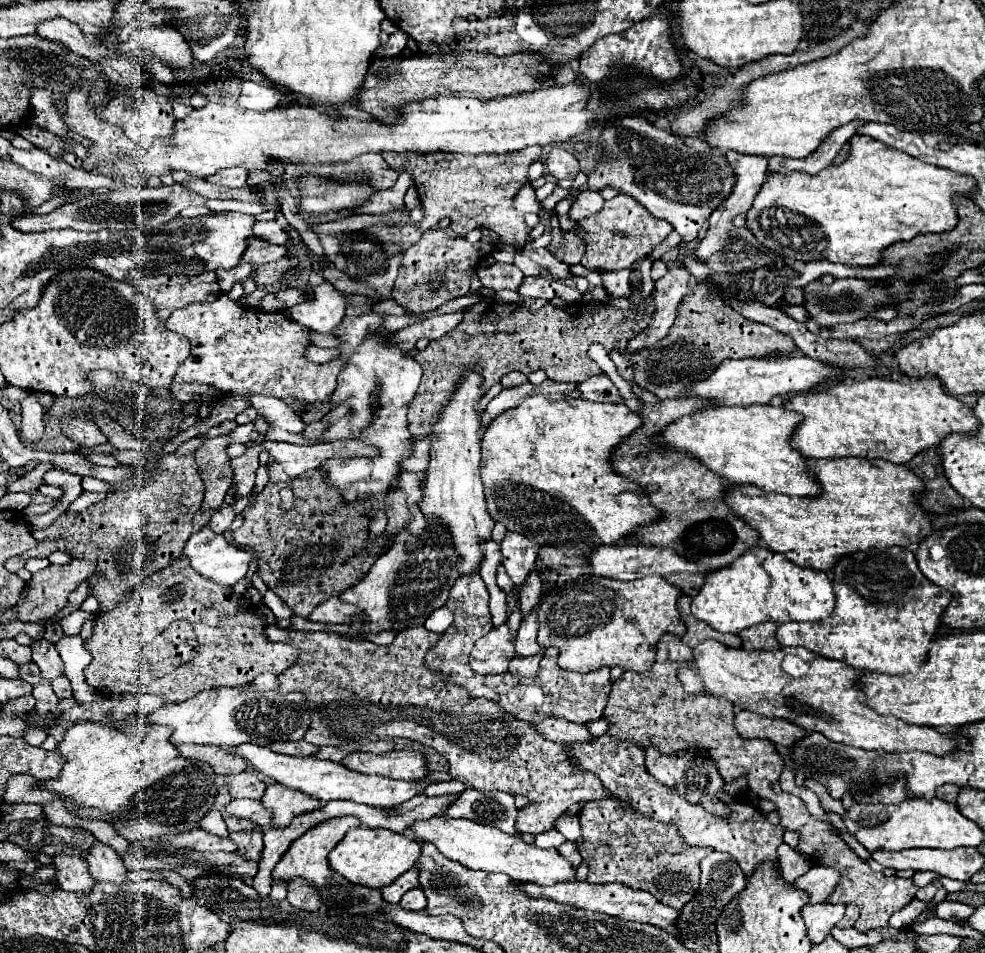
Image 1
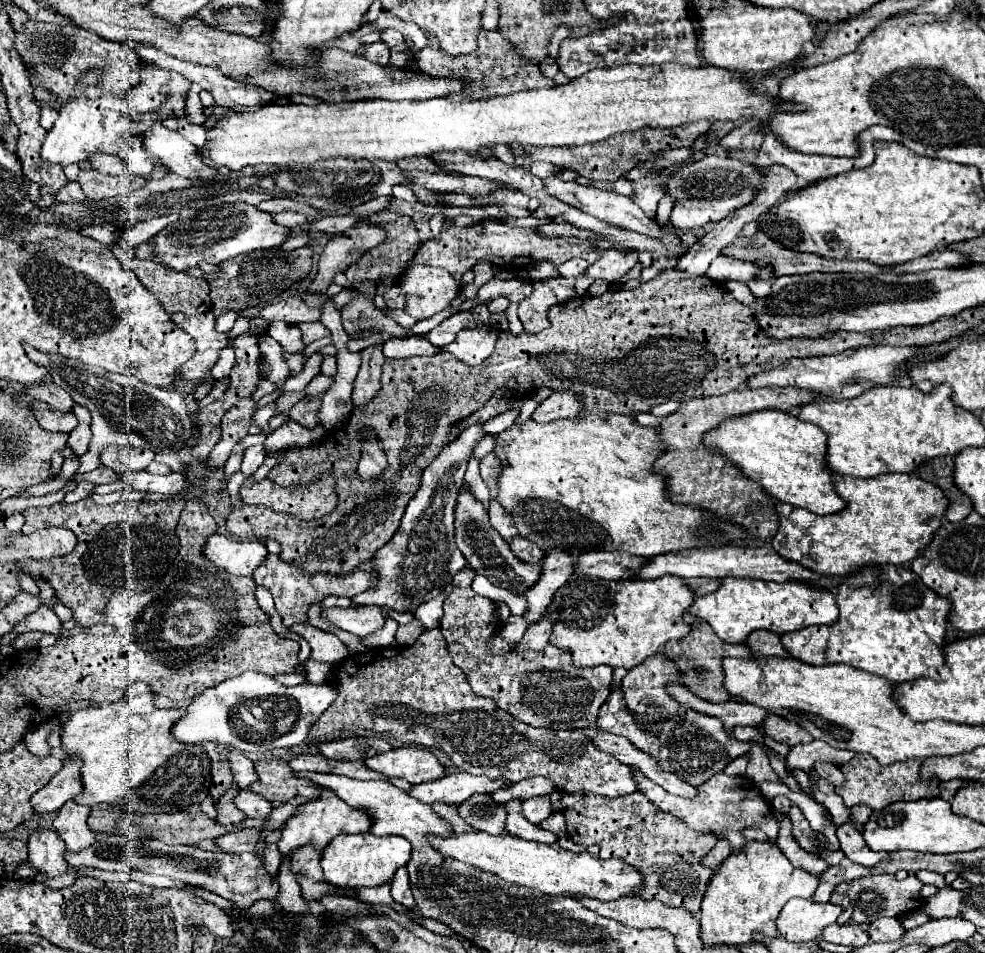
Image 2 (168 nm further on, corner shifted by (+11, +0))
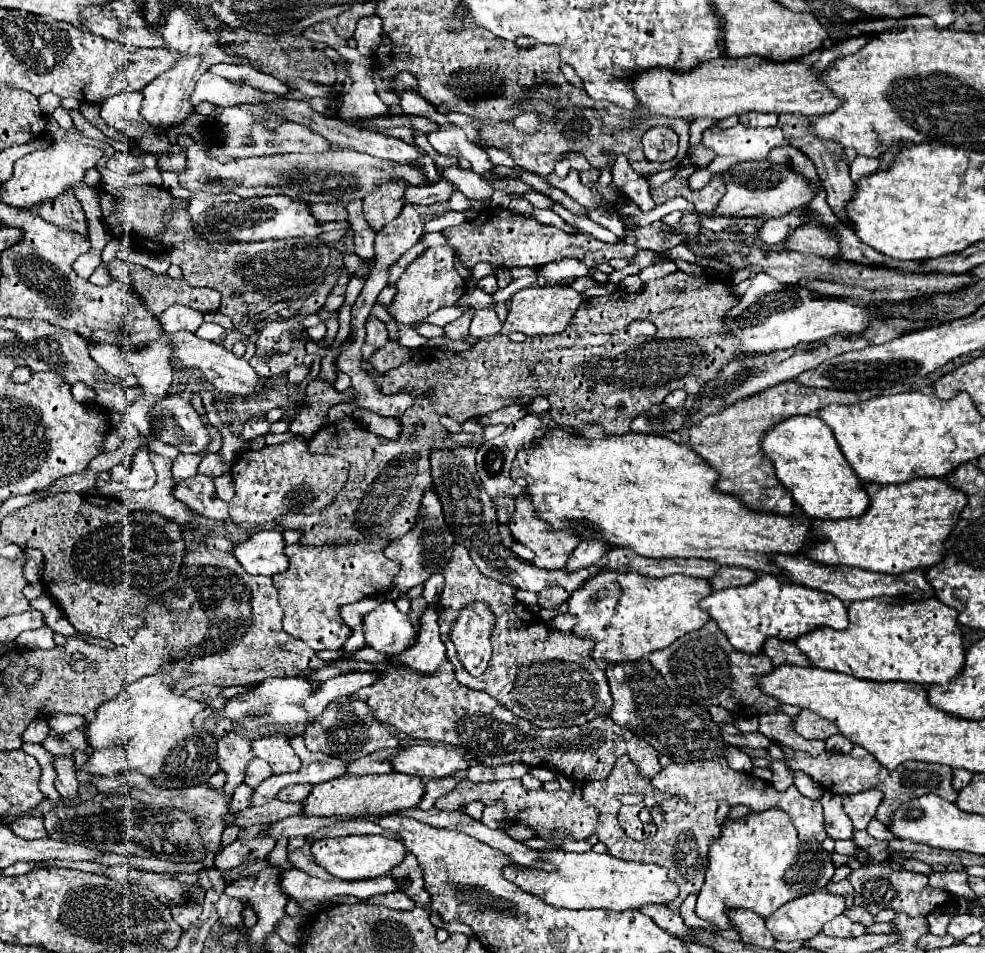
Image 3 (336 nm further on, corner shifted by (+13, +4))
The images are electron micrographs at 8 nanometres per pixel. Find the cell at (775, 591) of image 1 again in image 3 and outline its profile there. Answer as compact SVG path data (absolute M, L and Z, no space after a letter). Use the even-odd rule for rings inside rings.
M760 574L752 584L712 592L700 600L700 608L710 614L730 644L738 650L746 650L746 654L760 652L768 636L796 640L800 634L820 626L830 626L834 630L844 630L848 626L848 614L842 600L826 592L786 582L774 574Z

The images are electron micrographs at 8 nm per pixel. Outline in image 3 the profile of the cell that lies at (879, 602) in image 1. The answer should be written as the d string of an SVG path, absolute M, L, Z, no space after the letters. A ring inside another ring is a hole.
M870 598L870 600L858 600L848 606L848 620L850 626L846 630L834 630L834 628L816 628L812 632L806 632L798 636L794 642L802 654L814 664L816 668L824 670L836 670L844 672L856 678L866 680L902 680L902 682L914 682L914 684L946 684L958 670L962 668L964 660L964 648L962 648L962 632L956 622L958 612L946 604L942 604L938 598L922 598L922 600L908 600L908 598L890 598L890 602L882 598Z

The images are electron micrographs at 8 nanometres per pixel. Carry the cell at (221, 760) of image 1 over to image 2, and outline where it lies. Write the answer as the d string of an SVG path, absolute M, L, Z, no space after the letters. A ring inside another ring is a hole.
M230 752L228 758L230 758L232 776L234 776L234 780L236 780L236 784L238 784L240 788L248 788L252 782L258 780L254 762L252 762L250 758L246 758L246 756L240 754L240 752Z

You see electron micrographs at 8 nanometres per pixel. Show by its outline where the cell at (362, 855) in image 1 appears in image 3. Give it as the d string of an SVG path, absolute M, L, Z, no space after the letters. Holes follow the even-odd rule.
M344 836L344 838L322 838L310 848L314 862L322 866L330 876L340 880L366 880L390 874L406 858L406 846L396 838L386 836Z

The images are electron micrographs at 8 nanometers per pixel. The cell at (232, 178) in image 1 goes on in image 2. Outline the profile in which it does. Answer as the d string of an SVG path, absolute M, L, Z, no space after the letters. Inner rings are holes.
M154 124L152 128L148 128L142 136L142 142L150 156L158 158L178 176L212 178L216 174L214 168L208 168L198 156L194 156L196 152L194 148L190 148L190 142L186 138L162 124Z

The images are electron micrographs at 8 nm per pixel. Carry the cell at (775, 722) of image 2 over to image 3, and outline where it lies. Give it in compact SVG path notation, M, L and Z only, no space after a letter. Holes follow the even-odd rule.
M802 710L792 718L792 726L796 734L800 734L806 740L826 740L834 734L838 734L838 728L824 718L818 718L816 714L810 714L810 710Z

